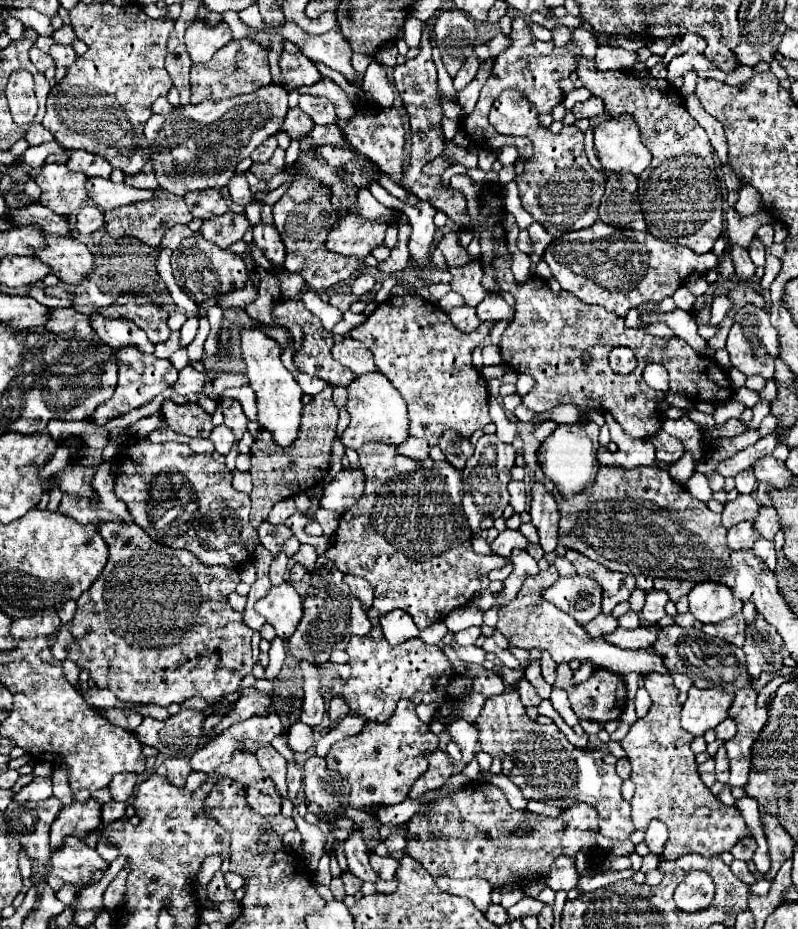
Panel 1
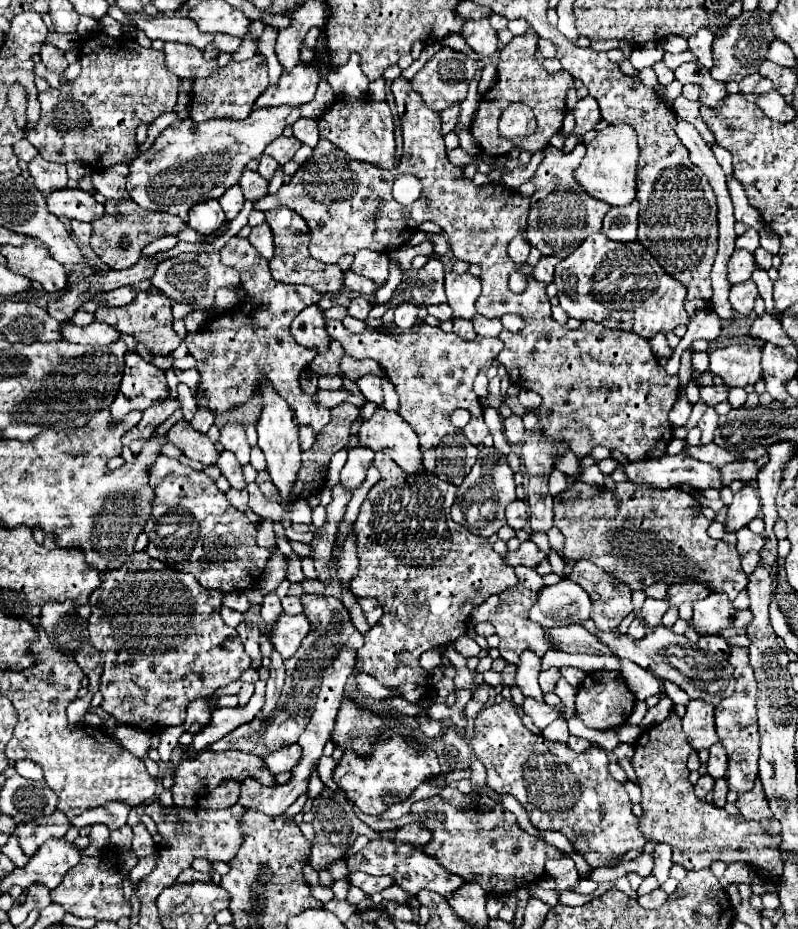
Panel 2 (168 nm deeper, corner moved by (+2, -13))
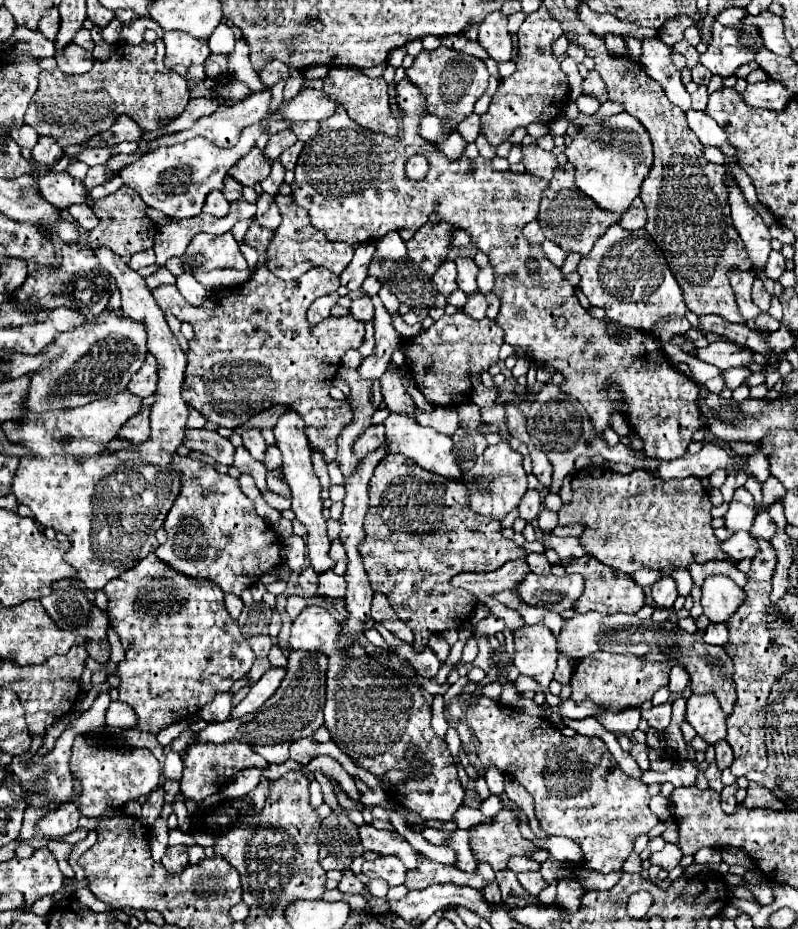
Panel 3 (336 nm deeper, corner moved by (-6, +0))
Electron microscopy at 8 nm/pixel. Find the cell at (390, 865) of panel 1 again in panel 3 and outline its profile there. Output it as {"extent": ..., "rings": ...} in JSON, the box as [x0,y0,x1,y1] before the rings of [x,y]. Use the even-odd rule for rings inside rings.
{"extent":[363,856,405,886],"rings":[[[381,856],[373,862],[367,862],[363,864],[363,874],[367,878],[381,878],[385,880],[389,886],[399,886],[405,882],[405,866],[399,858],[389,858],[389,856]]]}

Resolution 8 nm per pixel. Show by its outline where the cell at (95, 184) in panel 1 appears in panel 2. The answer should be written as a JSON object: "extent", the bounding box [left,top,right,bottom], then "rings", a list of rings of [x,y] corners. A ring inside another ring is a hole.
{"extent":[47,189,105,221],"rings":[[[81,189],[55,191],[55,195],[49,195],[47,199],[47,207],[57,217],[77,221],[95,221],[105,215],[105,205],[95,201],[95,197],[89,191]]]}

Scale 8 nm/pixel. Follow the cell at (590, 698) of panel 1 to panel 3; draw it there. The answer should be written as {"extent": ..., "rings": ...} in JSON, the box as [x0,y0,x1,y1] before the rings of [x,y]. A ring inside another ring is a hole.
{"extent":[571,652,671,710],"rings":[[[597,652],[589,654],[585,658],[579,658],[573,664],[573,676],[571,676],[571,698],[575,702],[601,702],[605,708],[611,710],[625,710],[641,706],[645,700],[653,698],[653,694],[667,686],[669,682],[669,670],[671,662],[653,662],[645,658],[637,658],[633,654],[609,654],[609,652]]]}

